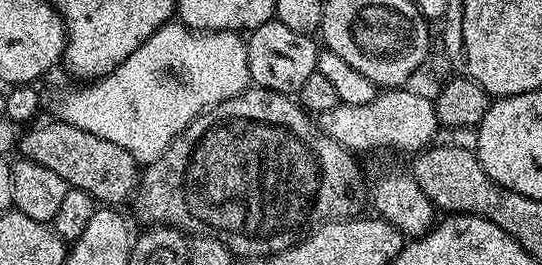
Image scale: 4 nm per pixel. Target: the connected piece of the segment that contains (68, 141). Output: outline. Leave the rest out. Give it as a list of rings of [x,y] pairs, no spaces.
[[[60,119],[26,130],[17,151],[22,158],[52,170],[70,188],[79,188],[105,205],[128,202],[138,188],[139,164],[127,150]]]

